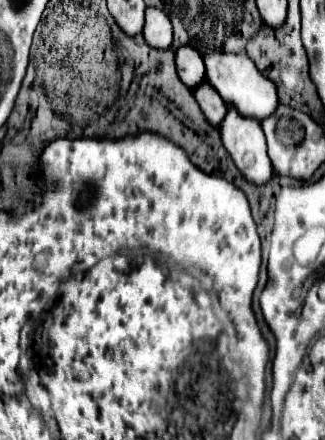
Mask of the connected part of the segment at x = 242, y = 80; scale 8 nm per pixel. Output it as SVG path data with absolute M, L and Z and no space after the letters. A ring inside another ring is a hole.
M211 53L205 55L205 67L207 67L207 81L217 89L217 93L223 97L227 105L235 105L243 117L255 117L261 121L263 117L269 117L279 107L279 95L277 85L265 77L255 63L245 53Z

